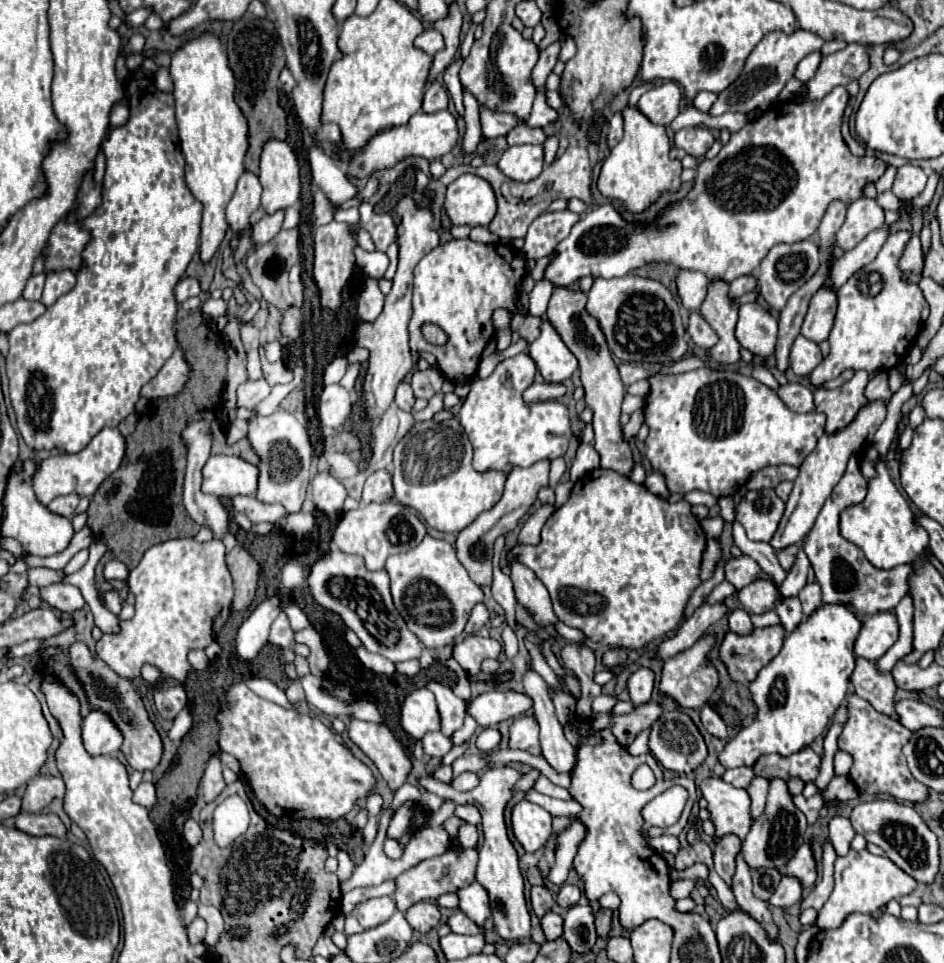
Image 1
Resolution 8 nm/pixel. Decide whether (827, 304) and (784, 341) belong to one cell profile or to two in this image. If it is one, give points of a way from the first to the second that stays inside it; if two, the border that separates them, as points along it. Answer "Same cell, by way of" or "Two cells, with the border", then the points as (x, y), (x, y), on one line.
Two cells, with the border (800, 334), (805, 315), (807, 314), (807, 309), (809, 308), (809, 303), (811, 302), (813, 295), (823, 286)

